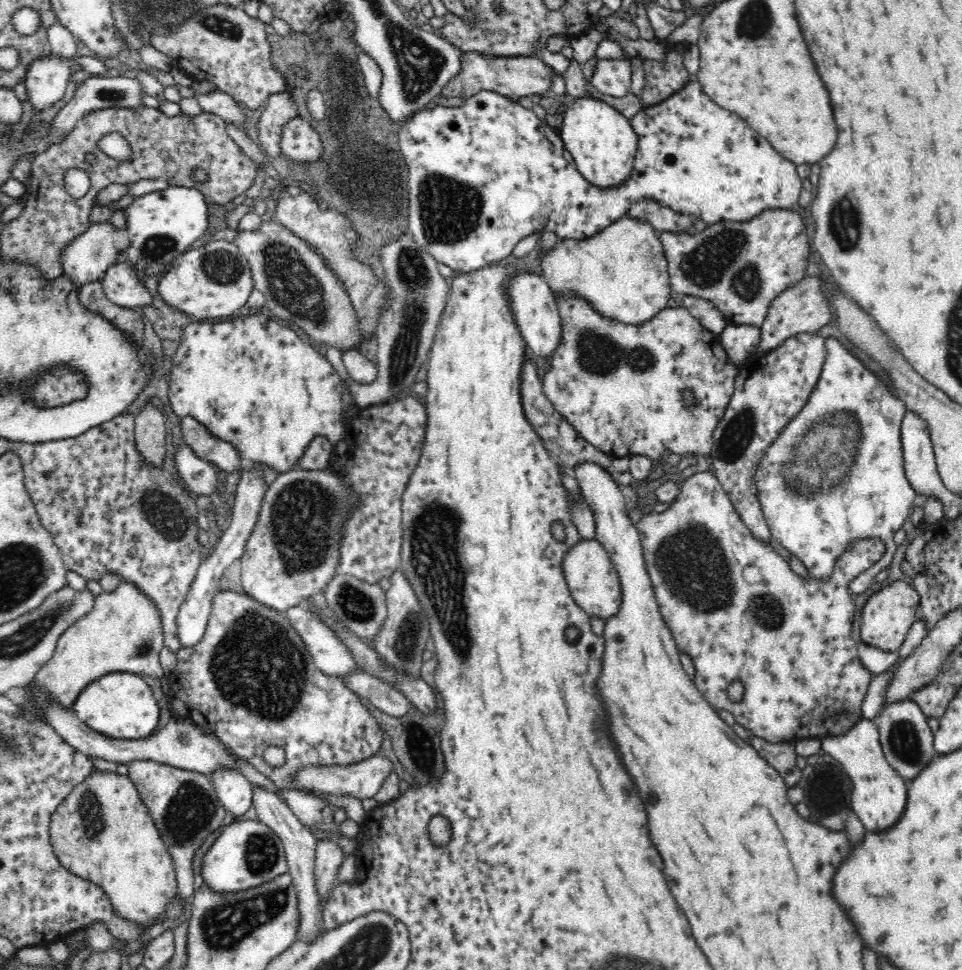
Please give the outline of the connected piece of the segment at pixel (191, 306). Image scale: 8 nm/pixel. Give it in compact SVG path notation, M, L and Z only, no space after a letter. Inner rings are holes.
M218 240L180 254L158 280L158 288L169 306L204 320L234 314L246 304L255 286L246 257L234 244Z

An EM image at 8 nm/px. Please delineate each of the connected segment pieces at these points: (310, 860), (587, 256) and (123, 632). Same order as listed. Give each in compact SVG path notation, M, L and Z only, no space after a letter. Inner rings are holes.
M253 787L253 805L263 824L272 829L281 839L287 854L287 872L292 877L296 897L298 897L298 930L296 940L313 943L320 935L326 932L324 925L325 909L315 883L315 850L316 840L312 830L304 827L300 820L286 806L286 803L272 791Z
M620 218L591 238L577 240L559 239L558 243L542 257L542 277L548 283L555 297L580 297L600 313L600 315L631 325L639 325L654 318L670 298L671 286L664 249L659 240L659 232L652 225L632 219Z
M122 578L112 592L96 595L92 610L62 633L52 658L36 673L36 683L70 709L82 690L105 674L144 672L160 678L164 673L159 659L165 637L162 623L155 602L133 582Z

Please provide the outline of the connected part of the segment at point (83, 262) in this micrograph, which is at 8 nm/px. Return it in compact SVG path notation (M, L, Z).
M112 224L90 225L86 232L81 233L60 251L60 261L63 267L63 277L68 278L78 286L98 282L112 266L118 263L116 257L119 250L114 246L113 233L117 228Z

